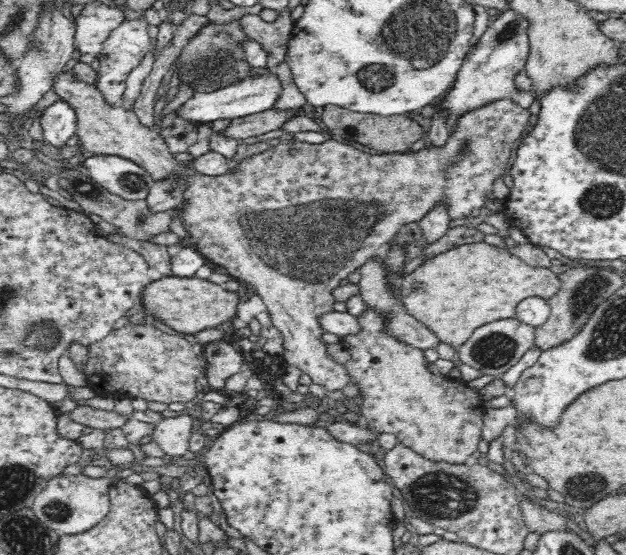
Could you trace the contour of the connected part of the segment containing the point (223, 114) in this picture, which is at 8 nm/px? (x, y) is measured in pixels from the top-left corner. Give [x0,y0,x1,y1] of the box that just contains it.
[174,71,281,123]

